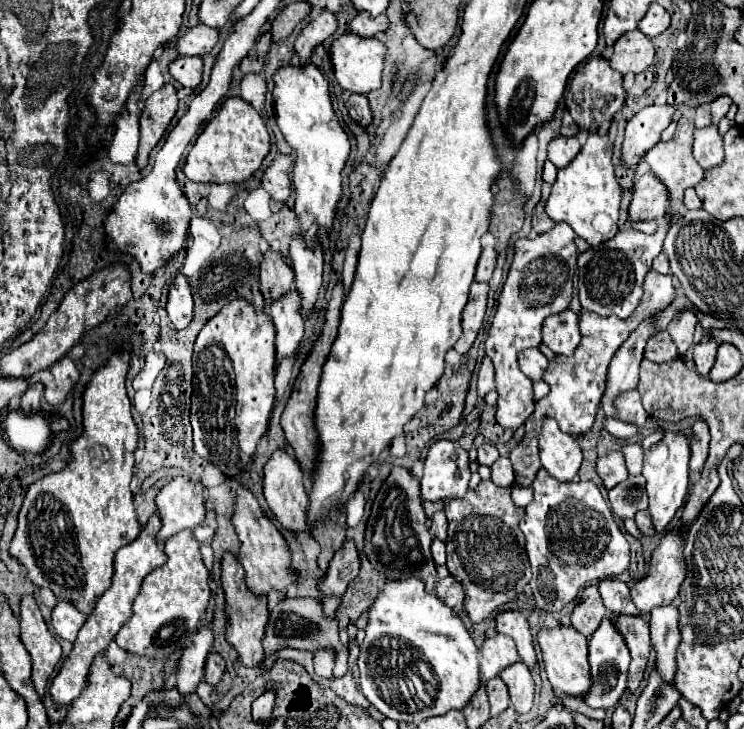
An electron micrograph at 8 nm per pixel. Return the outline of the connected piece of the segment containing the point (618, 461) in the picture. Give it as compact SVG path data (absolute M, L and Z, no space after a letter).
M609 452L607 456L601 456L597 460L597 474L603 480L607 490L611 490L613 486L625 482L629 472L625 468L625 460L623 460L621 452Z

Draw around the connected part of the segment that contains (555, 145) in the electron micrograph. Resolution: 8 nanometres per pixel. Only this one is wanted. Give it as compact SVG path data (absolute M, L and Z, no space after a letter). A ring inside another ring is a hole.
M559 136L559 138L555 138L555 140L549 142L549 156L547 158L557 168L565 168L577 156L579 150L581 150L581 146L579 146L579 142L577 142L575 136L571 136L571 138Z

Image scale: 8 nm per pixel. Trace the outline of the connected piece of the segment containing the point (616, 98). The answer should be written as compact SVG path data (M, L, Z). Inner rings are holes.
M593 58L587 64L579 66L577 72L571 78L567 96L565 96L565 106L569 114L573 116L575 124L579 130L591 132L593 128L601 128L603 122L609 122L615 118L615 114L625 106L625 88L623 88L623 76L615 72L605 58Z

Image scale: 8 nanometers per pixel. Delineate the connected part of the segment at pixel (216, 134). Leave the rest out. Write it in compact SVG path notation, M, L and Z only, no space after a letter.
M227 98L217 116L203 128L197 142L189 150L183 172L191 182L241 184L259 170L269 154L269 148L271 136L257 110L241 98Z

